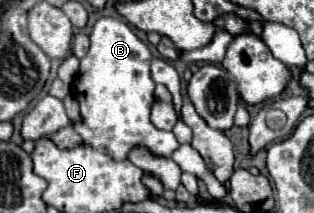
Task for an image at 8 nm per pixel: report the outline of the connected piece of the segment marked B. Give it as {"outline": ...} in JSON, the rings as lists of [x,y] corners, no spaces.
{"outline":[[[100,18],[90,34],[90,48],[86,56],[80,60],[80,70],[72,82],[72,94],[80,102],[82,122],[92,130],[104,134],[104,150],[114,160],[124,160],[126,152],[134,144],[146,146],[150,152],[160,156],[170,156],[178,148],[178,140],[172,132],[164,132],[152,126],[150,108],[154,104],[154,82],[150,78],[150,60],[152,54],[148,46],[132,32],[132,28],[116,18]]]}

